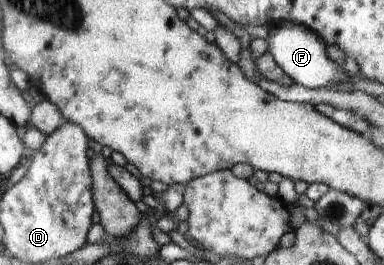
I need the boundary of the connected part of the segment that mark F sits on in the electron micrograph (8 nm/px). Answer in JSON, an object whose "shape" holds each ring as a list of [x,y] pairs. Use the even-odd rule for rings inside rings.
{"shape":[[[281,21],[270,26],[268,51],[272,54],[277,66],[285,72],[294,83],[308,89],[330,88],[344,81],[346,72],[339,67],[326,53],[324,40],[319,33],[308,29],[304,25],[296,25],[289,21]]]}

